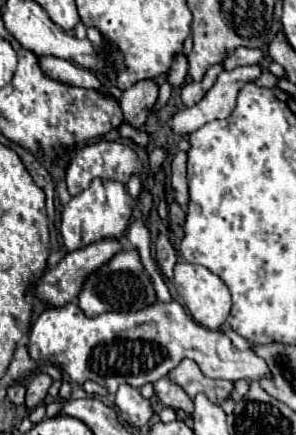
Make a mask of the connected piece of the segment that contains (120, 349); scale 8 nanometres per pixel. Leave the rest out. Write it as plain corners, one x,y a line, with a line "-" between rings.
173,300
173,302
155,302
151,306
145,306
137,312
105,312
95,318
87,318
77,304
67,304
65,308
47,308
39,314
39,318
33,322
29,332
29,344
27,344
29,356
33,360
45,360
61,368
69,376
73,384
85,384
87,380
103,386
109,394
115,394
121,384
129,384
133,388
141,388
147,382
157,382
159,378
165,378
169,370
173,370
183,358
191,358
199,364
201,372
209,378
223,378
223,380
259,380
261,376
269,376
269,368
265,360
255,356
251,350
251,342
239,336
237,332
229,328
209,330
195,320
191,320
185,312
185,308

